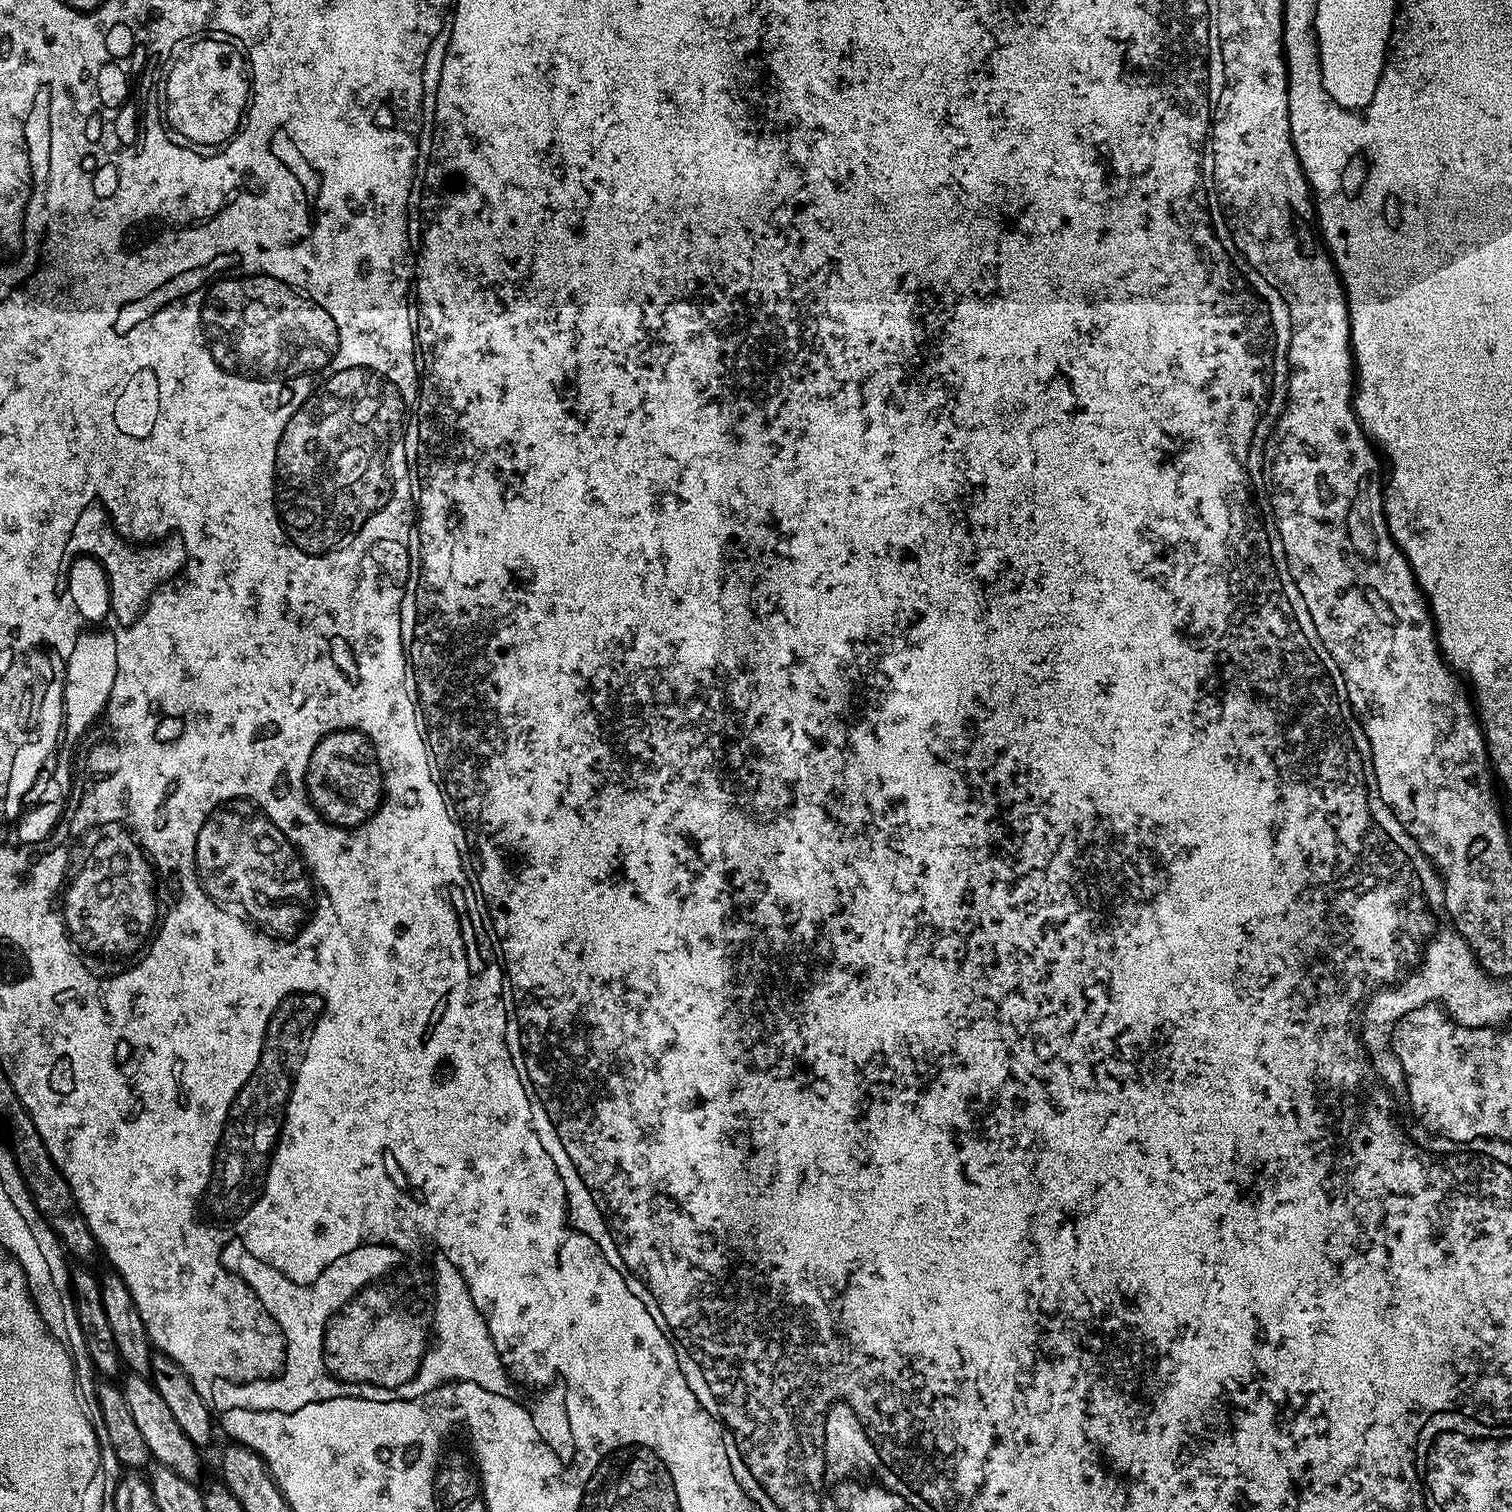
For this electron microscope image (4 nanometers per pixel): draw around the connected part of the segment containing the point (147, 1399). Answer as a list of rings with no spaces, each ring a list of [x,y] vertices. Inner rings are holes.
[[[135,1374],[126,1376],[122,1380],[124,1397],[126,1398],[126,1403],[130,1405],[130,1414],[137,1424],[139,1432],[142,1433],[142,1442],[146,1442],[146,1446],[152,1455],[152,1460],[156,1464],[162,1464],[170,1470],[174,1470],[182,1478],[193,1482],[199,1481],[201,1479],[199,1477],[201,1449],[197,1448],[194,1442],[190,1442],[190,1438],[186,1438],[186,1434],[182,1434],[182,1426],[178,1426],[178,1421],[174,1418],[174,1414],[166,1406],[166,1401],[162,1399],[162,1394],[158,1394],[158,1390],[154,1387],[149,1377]]]

